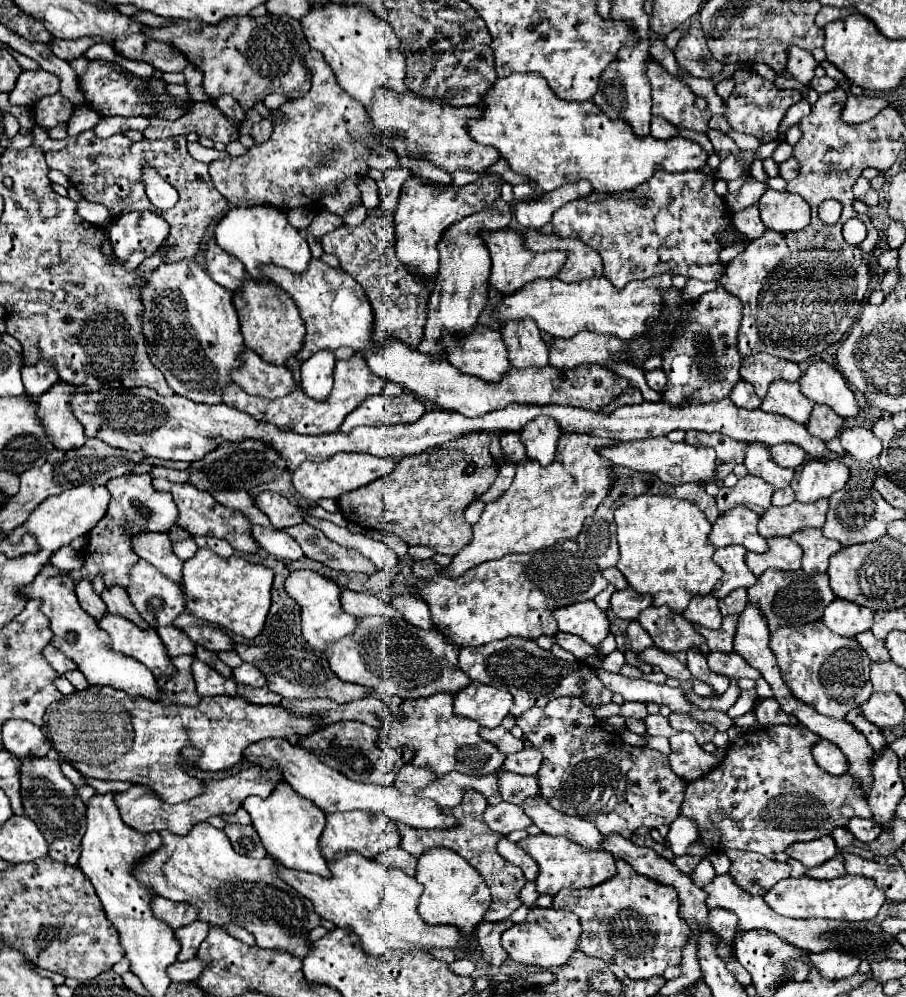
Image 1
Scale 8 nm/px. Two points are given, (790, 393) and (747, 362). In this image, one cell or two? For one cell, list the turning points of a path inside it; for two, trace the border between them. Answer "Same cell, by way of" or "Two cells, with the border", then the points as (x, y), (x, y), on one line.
Two cells, with the border (761, 400), (766, 396), (770, 383), (773, 383), (776, 379), (784, 379), (784, 381), (799, 381)

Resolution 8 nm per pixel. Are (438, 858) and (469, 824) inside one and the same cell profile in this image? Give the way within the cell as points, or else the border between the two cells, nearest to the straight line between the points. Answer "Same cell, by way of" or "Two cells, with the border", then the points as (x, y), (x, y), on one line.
Two cells, with the border (418, 859), (430, 851), (430, 849), (436, 847), (451, 849), (454, 853), (459, 853), (474, 867), (487, 886)

